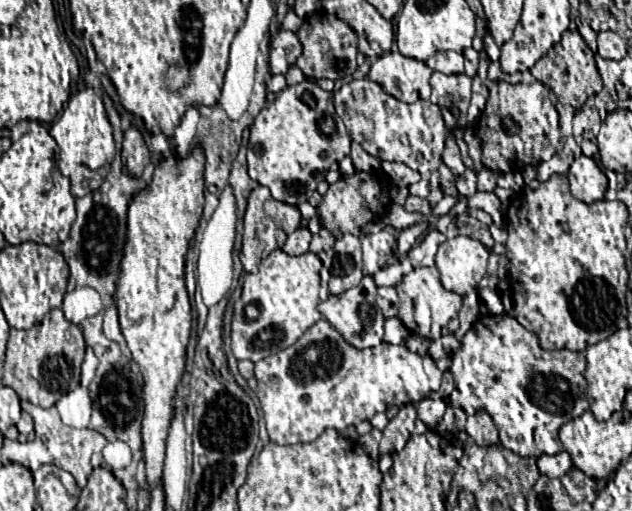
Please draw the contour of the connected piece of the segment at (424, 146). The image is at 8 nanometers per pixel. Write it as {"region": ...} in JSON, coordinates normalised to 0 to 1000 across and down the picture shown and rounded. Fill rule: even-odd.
{"region":[[[560,155],[528,182],[528,209],[541,229],[554,272],[570,280],[582,303],[601,315],[639,319],[665,339],[680,339],[696,323],[706,249],[693,205],[680,198],[646,205],[614,186],[585,155]]]}

